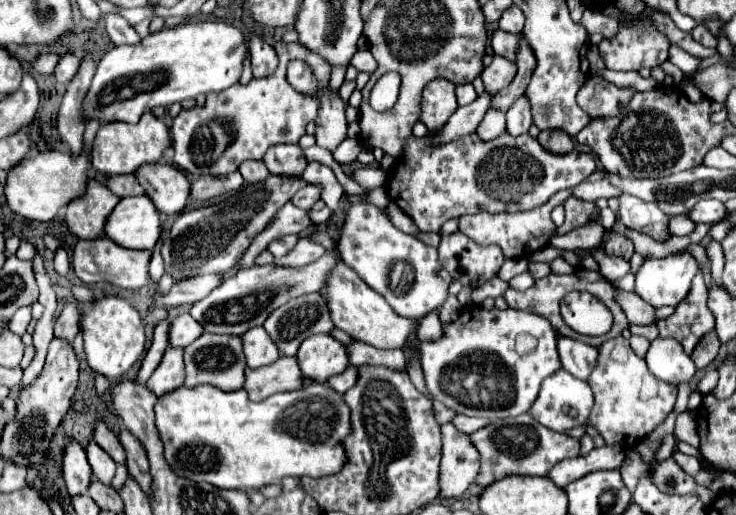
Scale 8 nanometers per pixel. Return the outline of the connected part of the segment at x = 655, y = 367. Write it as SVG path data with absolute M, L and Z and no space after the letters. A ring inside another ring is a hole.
M656 338L652 340L646 356L648 370L670 384L678 384L682 380L692 380L696 374L696 366L688 354L684 354L680 342L674 338Z

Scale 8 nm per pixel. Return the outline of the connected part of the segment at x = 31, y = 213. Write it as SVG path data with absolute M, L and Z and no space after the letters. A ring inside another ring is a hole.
M90 120L86 123L84 132L84 148L80 154L72 154L70 151L61 152L46 147L39 151L34 158L22 160L14 170L8 172L6 180L6 200L12 212L24 216L26 220L40 220L40 222L50 222L58 214L62 206L72 202L74 198L80 198L86 192L86 184L90 180L88 176L88 160L92 152L92 142L94 136L100 128L98 120Z

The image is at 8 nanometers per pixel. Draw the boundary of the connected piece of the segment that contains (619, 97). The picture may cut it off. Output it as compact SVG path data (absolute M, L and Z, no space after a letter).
M592 76L580 88L576 102L592 118L622 116L626 112L626 106L632 94L634 90L630 88L616 88L612 82L600 76Z

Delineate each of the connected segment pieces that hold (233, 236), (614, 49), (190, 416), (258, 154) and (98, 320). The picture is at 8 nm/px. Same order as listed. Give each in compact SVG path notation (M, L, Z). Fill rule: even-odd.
M270 174L260 186L242 186L240 192L232 194L224 202L216 202L210 206L194 208L176 218L172 228L164 234L164 244L160 254L164 258L166 274L180 282L184 278L192 278L198 274L226 272L240 262L244 250L248 250L252 238L260 234L272 216L284 206L302 186L304 178L280 178L278 174Z
M646 20L636 26L620 26L618 34L598 44L600 56L608 70L638 70L654 68L668 60L668 38Z
M318 382L296 392L274 394L262 402L252 402L246 390L222 392L208 384L196 388L180 386L172 390L172 394L158 398L156 428L164 442L164 458L178 476L194 482L208 482L216 488L258 490L280 482L284 476L322 478L336 474L346 464L342 440L350 434L350 408L338 392Z
M276 42L276 52L280 58L274 74L264 78L252 78L248 84L236 82L236 86L220 92L208 94L204 106L194 106L190 110L182 110L172 124L172 140L174 140L174 164L180 170L190 174L228 174L238 170L244 160L262 160L264 152L272 144L296 144L300 136L306 132L306 124L316 118L318 102L312 96L296 92L286 80L286 66L290 60L300 58L306 60L320 82L328 82L330 74L320 70L320 56L312 54L300 42Z
M102 296L92 302L90 308L80 308L82 320L82 338L84 352L90 368L110 380L116 380L126 374L126 370L138 360L144 352L144 322L134 306L116 296Z

